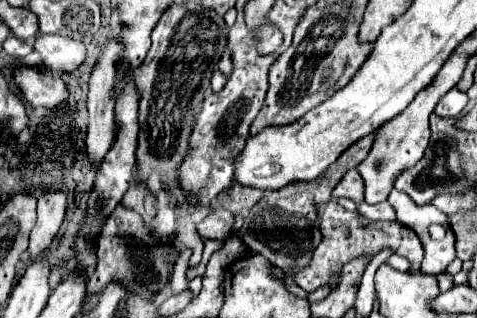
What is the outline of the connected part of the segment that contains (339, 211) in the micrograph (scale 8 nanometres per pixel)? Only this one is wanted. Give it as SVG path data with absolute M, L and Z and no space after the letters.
M331 198L327 204L321 204L319 210L321 216L321 234L323 240L319 244L319 248L313 252L313 260L311 266L307 266L305 270L297 272L295 282L297 286L301 286L307 292L313 292L321 286L331 286L331 290L335 290L339 284L337 280L341 280L341 268L345 262L355 260L357 256L369 256L375 258L381 250L393 250L393 254L403 256L411 262L411 270L409 272L419 272L421 268L421 260L423 260L423 246L421 240L415 232L401 224L399 221L381 221L369 222L367 218L361 218L359 212L347 212L341 206L337 206L337 200Z

